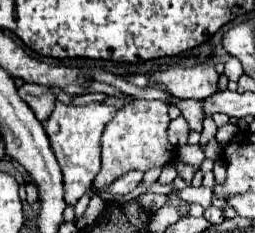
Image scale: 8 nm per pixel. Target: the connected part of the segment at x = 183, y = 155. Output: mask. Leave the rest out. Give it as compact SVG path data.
M187 144L187 146L179 148L179 158L181 158L181 162L199 168L201 162L203 162L203 158L205 158L205 154L203 154L203 150L199 146L189 146Z

